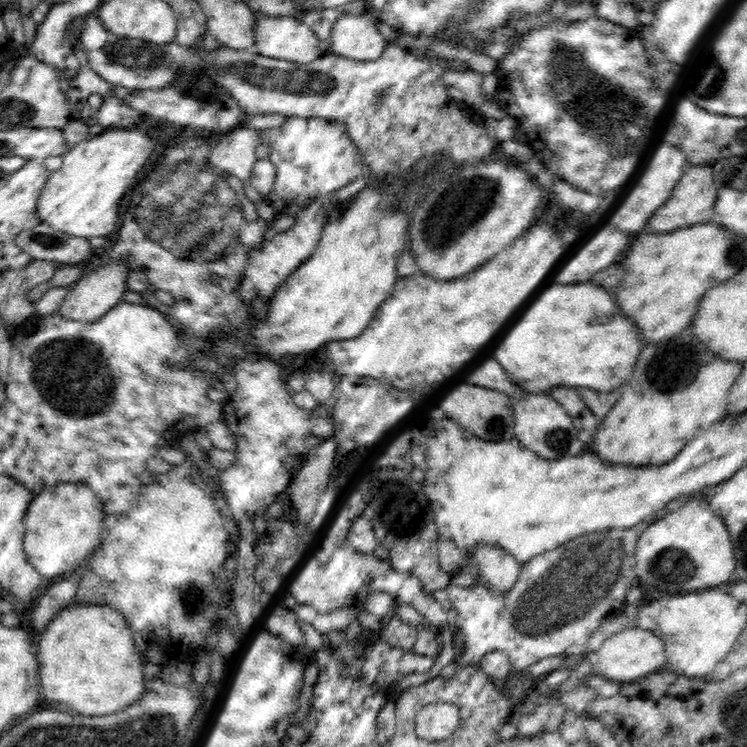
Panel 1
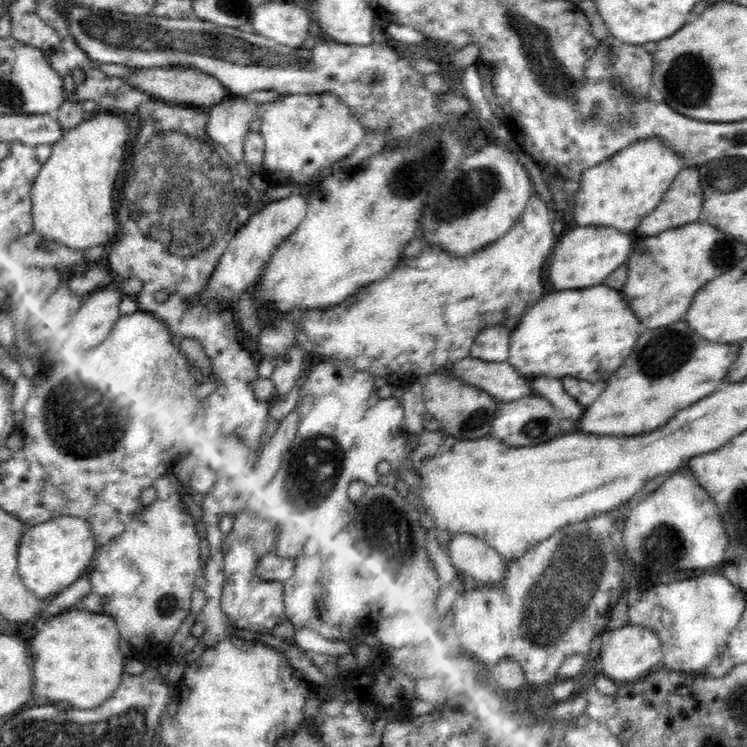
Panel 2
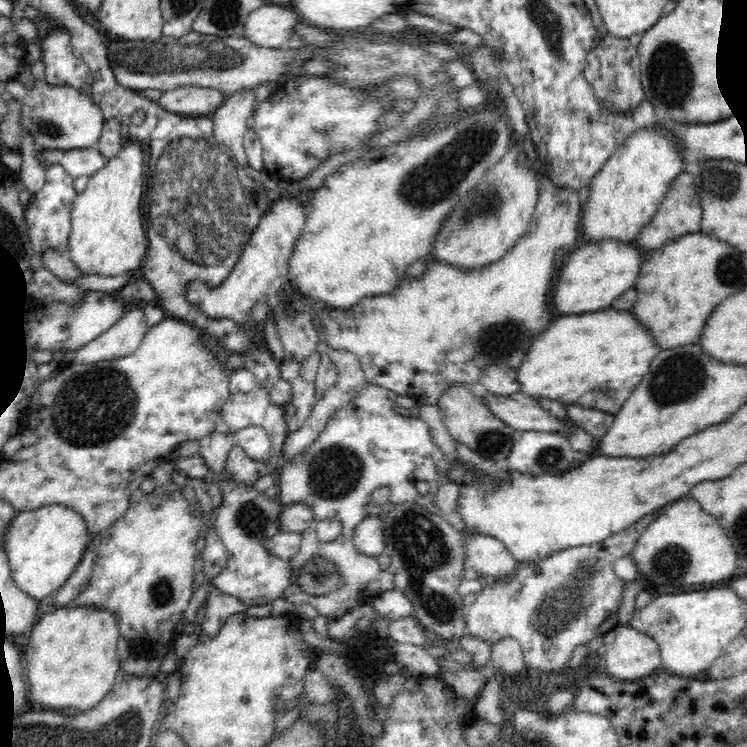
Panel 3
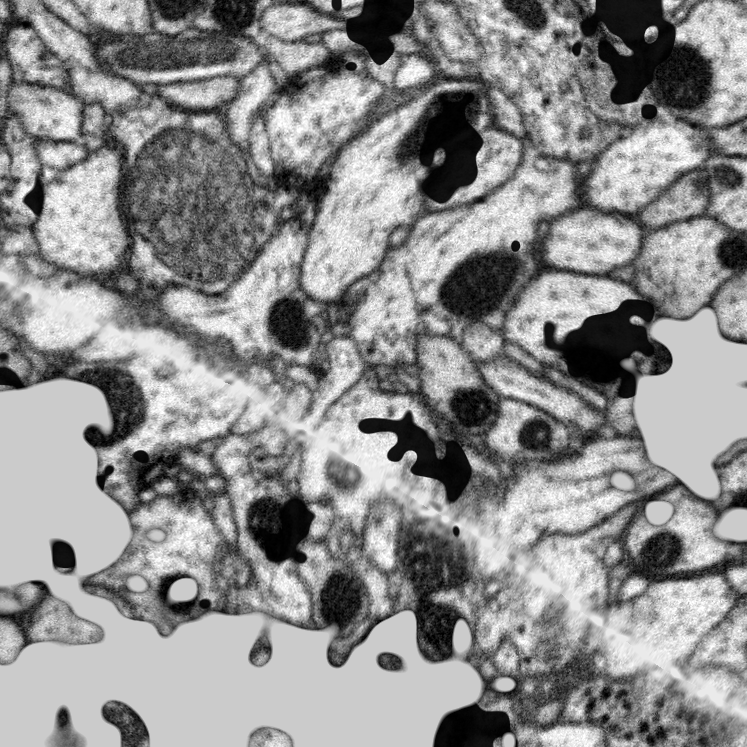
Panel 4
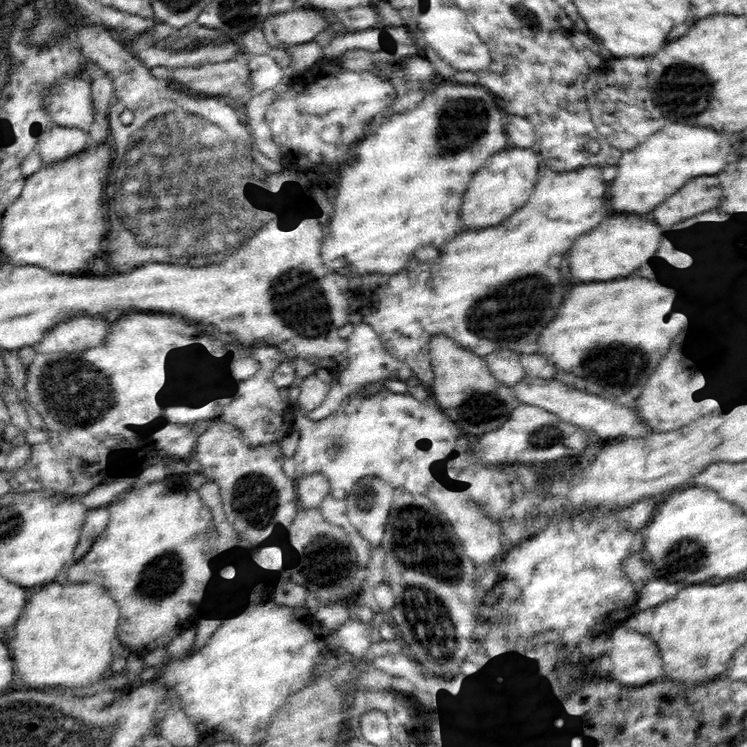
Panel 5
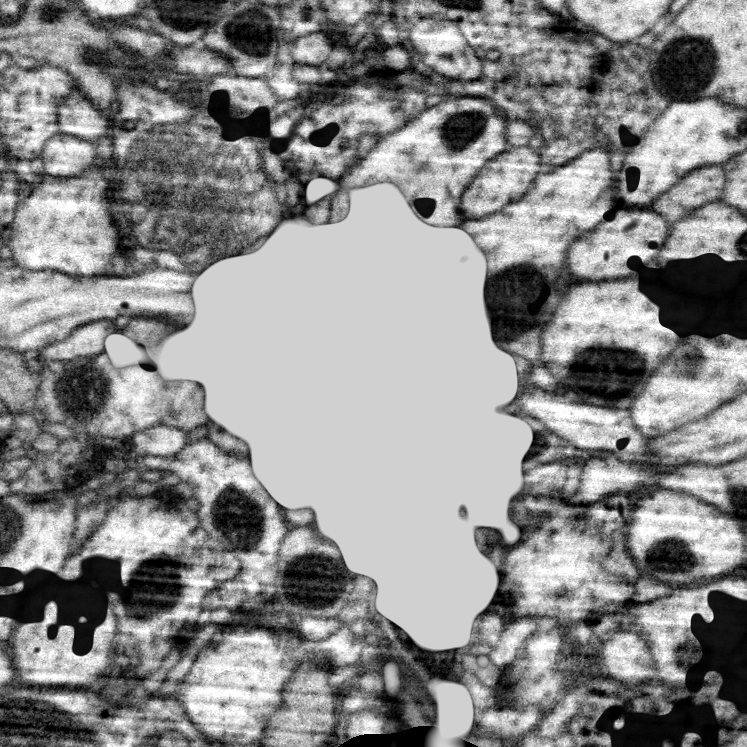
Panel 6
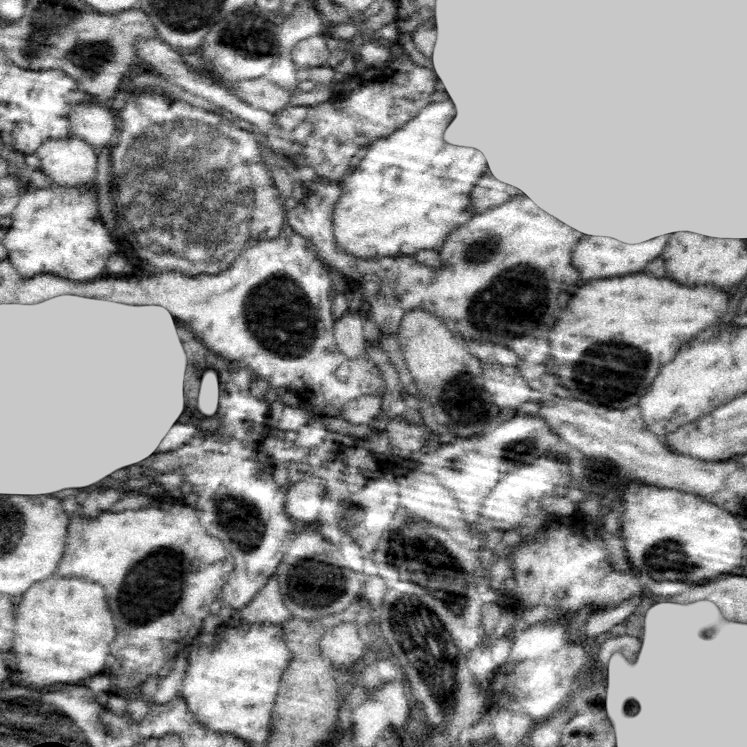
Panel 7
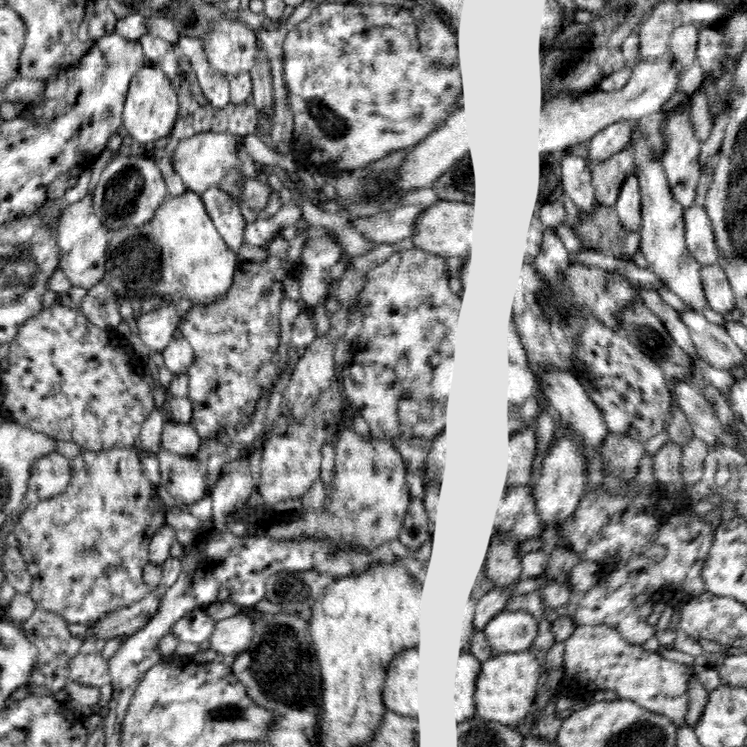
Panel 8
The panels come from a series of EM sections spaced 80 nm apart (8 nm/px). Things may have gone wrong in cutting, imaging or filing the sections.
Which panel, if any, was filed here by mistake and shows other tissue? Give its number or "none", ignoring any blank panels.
8

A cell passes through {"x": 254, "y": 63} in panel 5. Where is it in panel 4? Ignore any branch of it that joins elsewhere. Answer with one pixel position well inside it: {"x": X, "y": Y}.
{"x": 256, "y": 87}

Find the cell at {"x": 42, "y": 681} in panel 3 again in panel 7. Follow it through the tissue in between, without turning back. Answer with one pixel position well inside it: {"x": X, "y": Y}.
{"x": 63, "y": 630}

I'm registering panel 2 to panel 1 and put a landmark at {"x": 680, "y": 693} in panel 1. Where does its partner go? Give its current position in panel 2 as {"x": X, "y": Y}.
{"x": 681, "y": 688}

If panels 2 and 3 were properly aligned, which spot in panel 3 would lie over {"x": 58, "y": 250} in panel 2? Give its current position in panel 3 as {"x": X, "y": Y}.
{"x": 98, "y": 273}

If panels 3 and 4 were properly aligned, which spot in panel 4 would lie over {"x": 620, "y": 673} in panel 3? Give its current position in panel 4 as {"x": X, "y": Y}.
{"x": 616, "y": 672}

